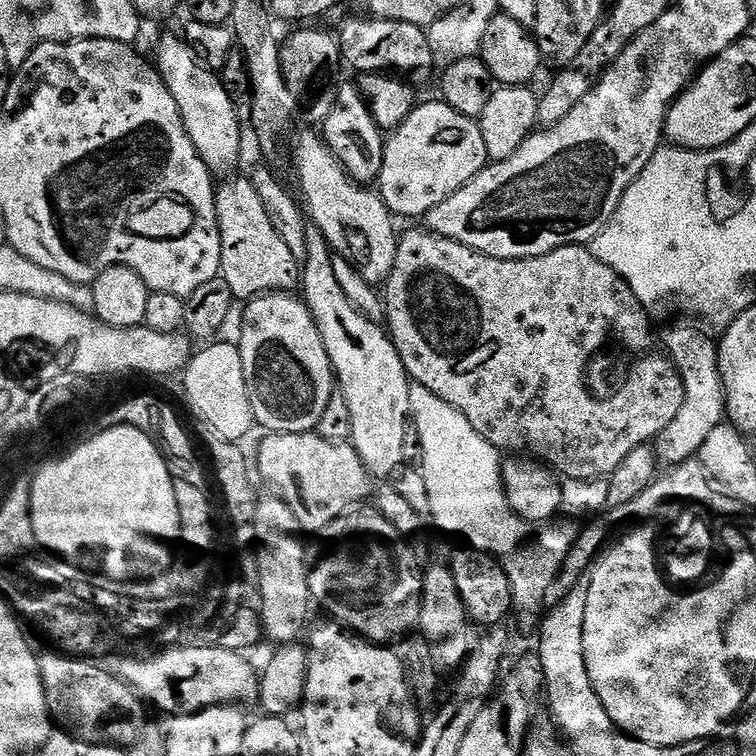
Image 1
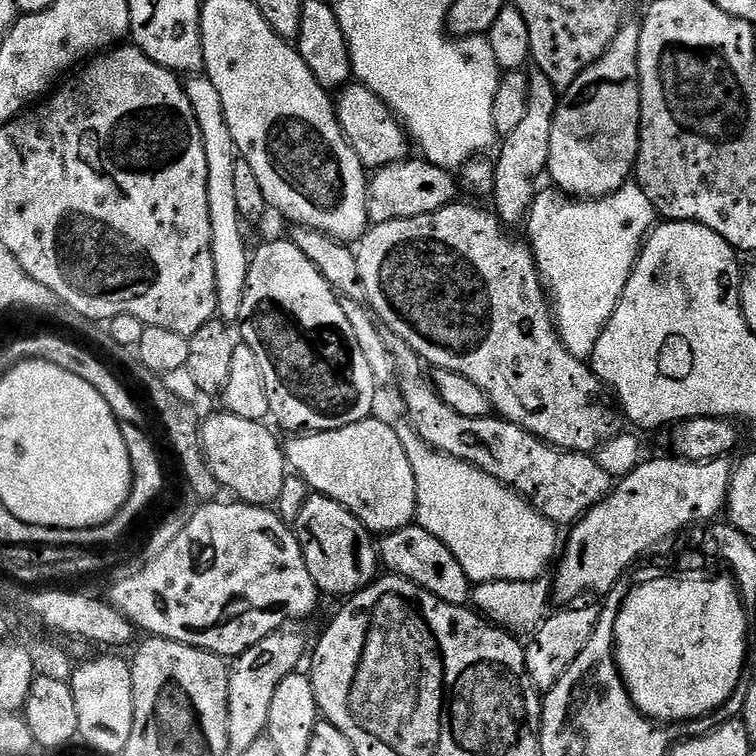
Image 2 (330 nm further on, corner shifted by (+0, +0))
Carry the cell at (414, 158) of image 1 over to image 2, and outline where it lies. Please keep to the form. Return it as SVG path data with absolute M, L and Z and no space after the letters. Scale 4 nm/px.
M359 82L345 84L339 89L334 103L336 117L342 126L344 137L350 142L354 154L358 154L365 169L384 168L387 164L409 159L410 137L405 132L403 124L365 84Z

